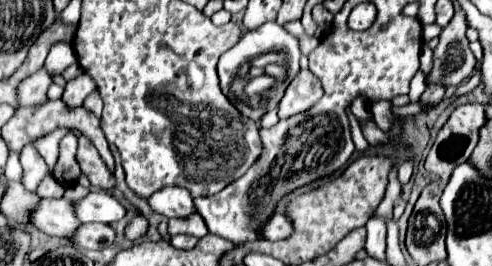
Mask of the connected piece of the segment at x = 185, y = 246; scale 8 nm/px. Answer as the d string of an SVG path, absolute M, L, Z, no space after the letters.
M179 234L171 239L171 244L182 250L190 250L196 246L199 239L192 235Z

